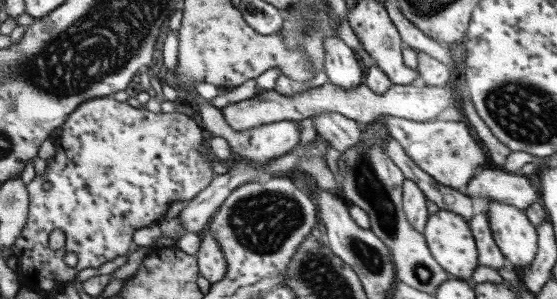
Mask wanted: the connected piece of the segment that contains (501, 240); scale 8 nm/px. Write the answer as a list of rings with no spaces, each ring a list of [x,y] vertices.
[[[490,199],[485,212],[491,237],[504,258],[510,261],[516,271],[530,265],[536,255],[537,236],[535,226],[532,226],[524,211]]]

